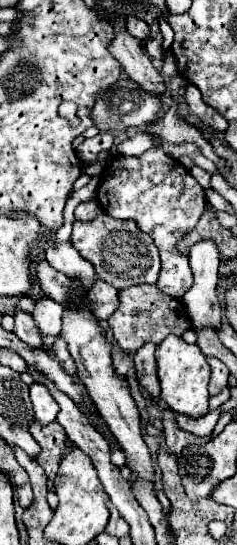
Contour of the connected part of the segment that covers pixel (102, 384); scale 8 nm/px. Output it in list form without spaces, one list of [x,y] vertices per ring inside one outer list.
[[[81,303],[65,305],[63,329],[61,329],[59,337],[67,343],[67,349],[77,365],[77,375],[83,381],[83,385],[87,387],[87,393],[89,393],[91,401],[95,403],[99,415],[105,419],[109,431],[113,433],[117,443],[123,447],[125,457],[127,457],[127,467],[133,471],[133,475],[153,481],[153,465],[151,465],[149,449],[141,437],[139,411],[129,393],[127,381],[119,373],[115,373],[115,369],[111,365],[111,343],[105,339],[97,319],[93,319],[89,309]]]

